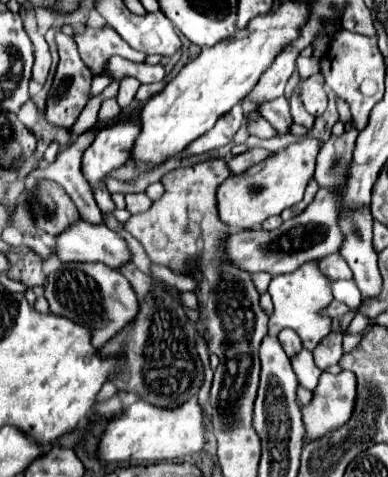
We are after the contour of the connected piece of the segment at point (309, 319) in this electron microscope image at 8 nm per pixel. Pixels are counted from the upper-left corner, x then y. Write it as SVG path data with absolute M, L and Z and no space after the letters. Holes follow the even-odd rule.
M304 263L304 267L300 267L294 273L274 277L270 281L268 291L270 291L272 301L274 301L274 313L270 315L270 323L268 323L268 335L276 337L286 327L294 329L300 335L304 349L314 351L316 345L332 331L330 329L332 319L322 315L320 311L324 311L334 299L332 289L330 289L330 279L322 275L322 271L318 269L318 263ZM288 309L294 309L294 313L288 313Z

